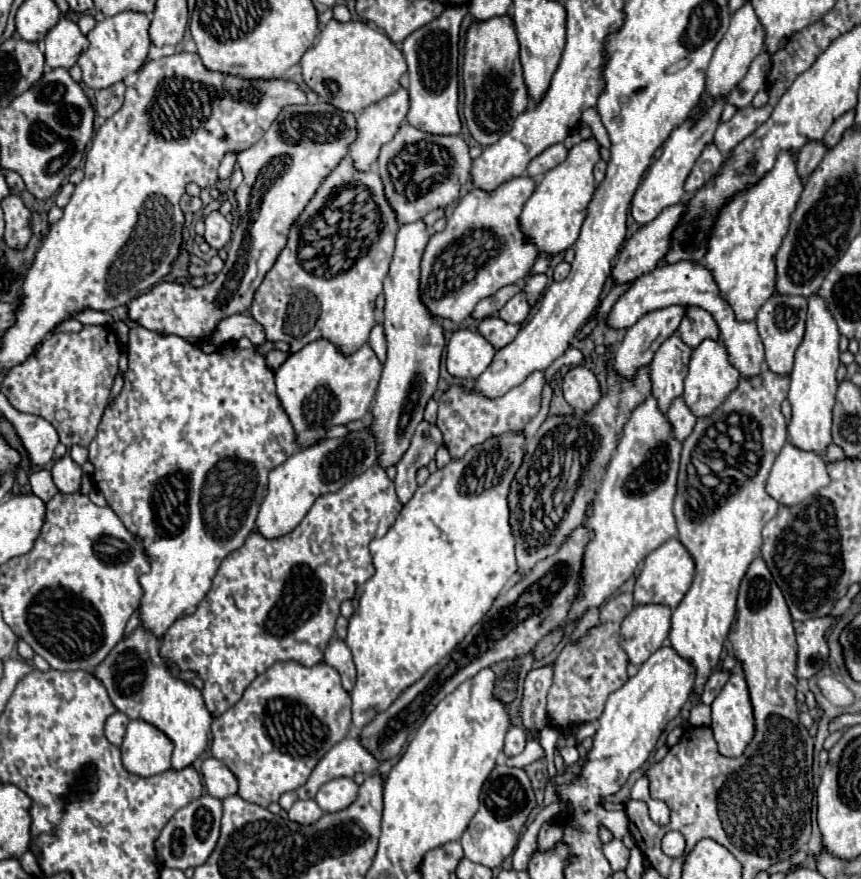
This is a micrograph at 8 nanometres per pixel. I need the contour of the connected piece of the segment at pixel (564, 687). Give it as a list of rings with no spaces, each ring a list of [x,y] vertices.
[[[616,594],[600,608],[602,624],[592,628],[576,644],[566,644],[554,664],[554,680],[548,692],[548,716],[554,726],[572,726],[600,718],[606,698],[628,680],[628,654],[620,646],[620,624],[632,612],[632,594]]]

